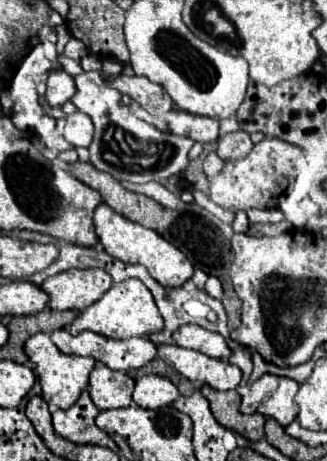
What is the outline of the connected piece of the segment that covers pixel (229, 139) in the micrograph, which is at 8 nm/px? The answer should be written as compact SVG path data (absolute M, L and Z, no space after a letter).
M238 130L238 132L232 132L232 134L222 134L218 138L218 156L222 160L236 160L236 158L244 158L250 154L252 150L252 140L250 140L250 134L244 132L244 130Z

